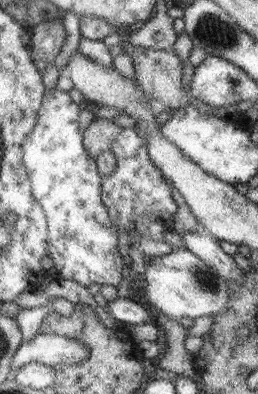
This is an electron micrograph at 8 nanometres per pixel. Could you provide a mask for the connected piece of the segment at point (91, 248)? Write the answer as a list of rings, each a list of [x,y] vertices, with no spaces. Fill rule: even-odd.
[[[56,87],[46,89],[38,111],[36,126],[22,143],[22,160],[29,172],[32,192],[47,216],[49,237],[46,254],[54,262],[49,274],[54,280],[72,280],[78,282],[80,286],[89,287],[97,284],[116,287],[123,278],[124,258],[118,249],[117,230],[101,199],[102,179],[96,161],[89,156],[83,145],[83,133],[79,129],[80,109],[79,104],[72,101],[66,91],[58,90]]]

